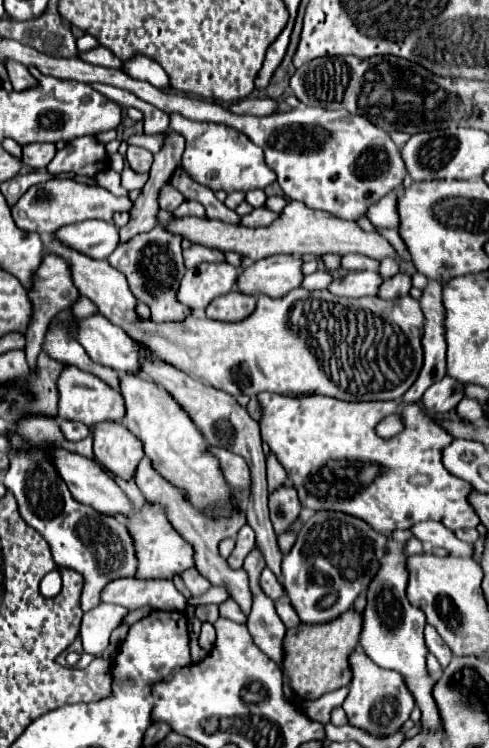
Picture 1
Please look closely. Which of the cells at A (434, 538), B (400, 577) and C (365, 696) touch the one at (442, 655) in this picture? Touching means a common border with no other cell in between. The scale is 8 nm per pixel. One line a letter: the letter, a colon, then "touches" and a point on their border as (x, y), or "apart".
A: apart
B: touches (424, 639)
C: apart

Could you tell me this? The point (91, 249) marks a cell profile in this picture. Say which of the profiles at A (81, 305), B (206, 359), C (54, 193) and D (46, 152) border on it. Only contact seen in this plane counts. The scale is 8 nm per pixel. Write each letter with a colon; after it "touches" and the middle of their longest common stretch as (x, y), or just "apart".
A: apart
B: touches (78, 250)
C: touches (98, 219)
D: apart

